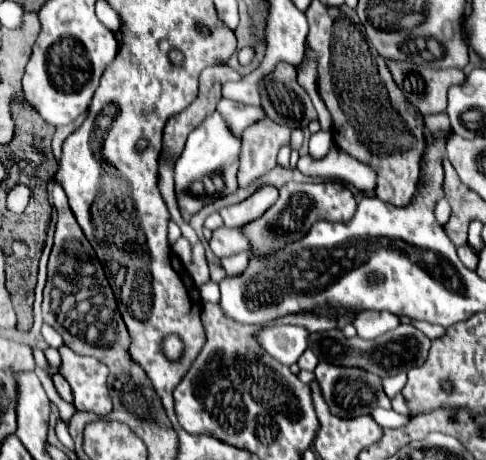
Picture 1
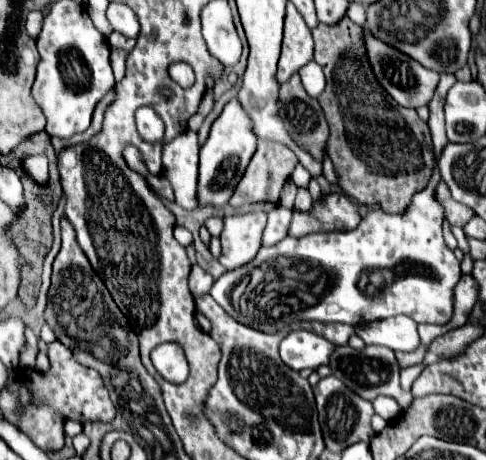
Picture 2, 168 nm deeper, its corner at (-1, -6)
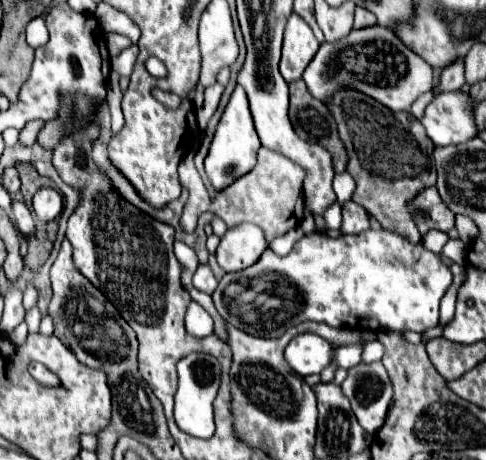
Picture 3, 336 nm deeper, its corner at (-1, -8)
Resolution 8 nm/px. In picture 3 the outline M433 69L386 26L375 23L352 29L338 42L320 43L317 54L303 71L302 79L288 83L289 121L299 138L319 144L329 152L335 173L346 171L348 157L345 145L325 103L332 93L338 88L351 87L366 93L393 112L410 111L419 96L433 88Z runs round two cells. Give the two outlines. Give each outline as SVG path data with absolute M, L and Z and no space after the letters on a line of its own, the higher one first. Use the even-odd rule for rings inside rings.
M375 23L352 29L338 42L320 43L317 54L303 71L302 80L314 98L324 102L336 89L351 87L366 93L393 112L402 112L410 111L419 96L433 88L433 69L407 48L394 31Z
M302 79L288 83L288 89L290 93L288 116L297 136L306 142L316 143L325 148L331 156L335 173L346 171L348 157L345 145L338 135L337 123L335 123L326 103L314 98Z

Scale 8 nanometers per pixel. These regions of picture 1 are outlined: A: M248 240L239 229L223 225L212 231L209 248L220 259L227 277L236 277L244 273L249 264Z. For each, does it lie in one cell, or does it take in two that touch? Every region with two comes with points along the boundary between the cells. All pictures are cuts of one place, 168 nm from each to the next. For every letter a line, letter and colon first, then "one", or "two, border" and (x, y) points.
A: two, border (247, 250), (239, 251), (220, 259)

